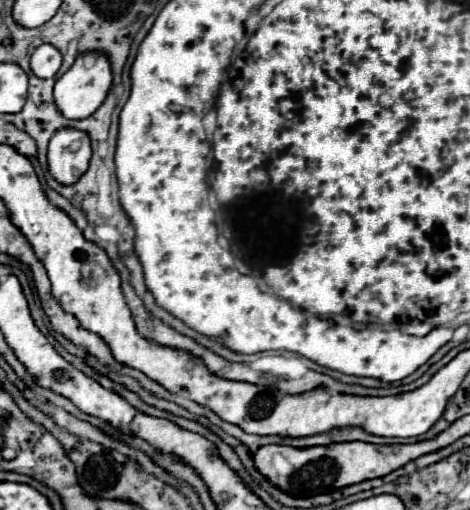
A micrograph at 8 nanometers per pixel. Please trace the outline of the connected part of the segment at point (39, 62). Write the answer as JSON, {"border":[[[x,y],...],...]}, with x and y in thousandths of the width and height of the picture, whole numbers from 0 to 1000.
{"border":[[[87,88],[66,108],[66,139],[83,155],[109,155],[130,131],[130,104],[113,96],[113,88]]]}

